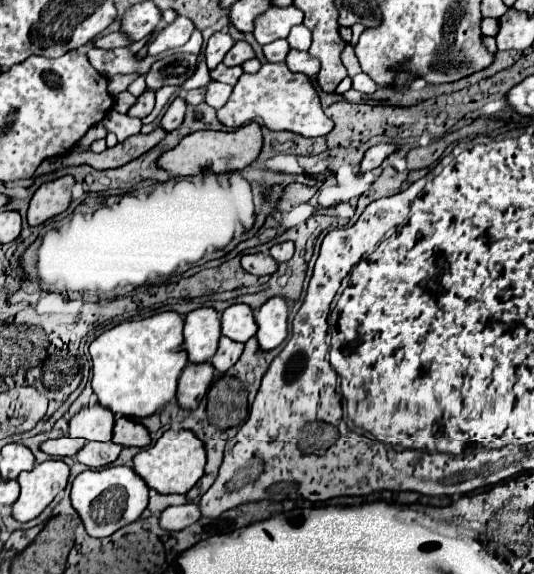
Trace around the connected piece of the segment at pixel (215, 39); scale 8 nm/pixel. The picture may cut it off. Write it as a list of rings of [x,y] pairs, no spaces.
[[[214,33],[208,43],[206,43],[206,49],[204,49],[204,55],[206,55],[206,67],[212,71],[218,63],[222,63],[224,55],[230,51],[230,47],[234,45],[232,37],[228,33]]]

